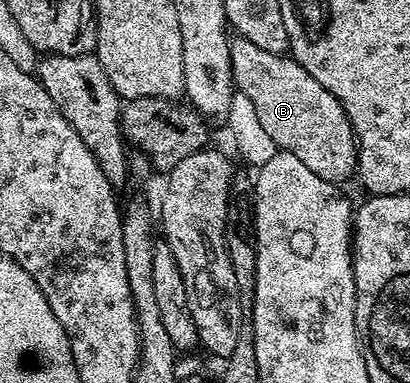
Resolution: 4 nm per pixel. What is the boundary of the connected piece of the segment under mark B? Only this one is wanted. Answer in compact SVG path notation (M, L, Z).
M239 35L231 42L231 74L236 88L251 99L261 125L280 150L296 155L323 180L341 183L354 174L358 144L347 111L292 56L269 53Z

